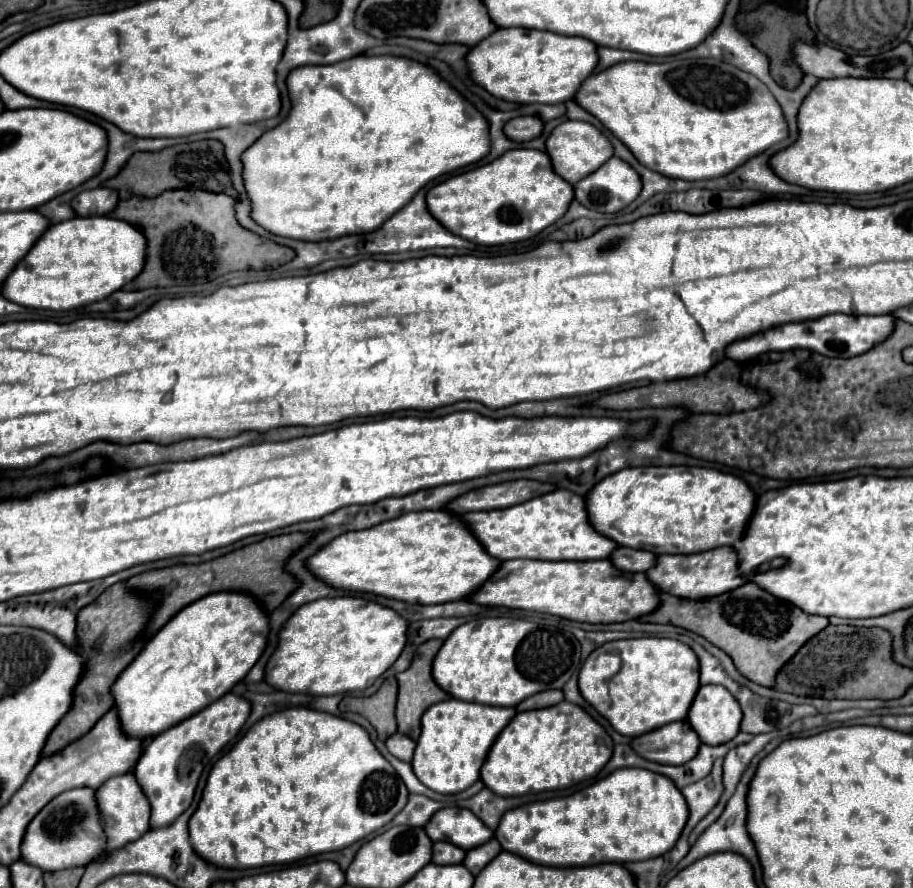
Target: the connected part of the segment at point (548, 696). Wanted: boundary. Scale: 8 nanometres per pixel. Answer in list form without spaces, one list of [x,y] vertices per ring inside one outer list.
[[[545,691],[539,695],[533,695],[531,699],[525,699],[521,705],[517,705],[517,711],[525,709],[541,709],[541,707],[551,707],[563,701],[563,691]]]

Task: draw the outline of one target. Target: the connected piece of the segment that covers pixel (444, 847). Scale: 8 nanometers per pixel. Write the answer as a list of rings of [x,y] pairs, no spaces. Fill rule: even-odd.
[[[433,843],[433,863],[437,865],[455,865],[463,861],[465,851],[461,847],[455,847],[453,843]]]

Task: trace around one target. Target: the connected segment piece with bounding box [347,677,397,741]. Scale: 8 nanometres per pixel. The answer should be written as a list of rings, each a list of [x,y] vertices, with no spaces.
[[[389,677],[383,681],[381,689],[371,697],[351,697],[349,707],[355,713],[361,713],[379,733],[379,739],[387,739],[397,731],[395,723],[395,701],[397,701],[397,681]]]

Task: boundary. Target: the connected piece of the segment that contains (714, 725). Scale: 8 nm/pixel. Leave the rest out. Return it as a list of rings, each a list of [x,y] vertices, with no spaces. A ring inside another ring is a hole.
[[[703,685],[689,709],[687,721],[707,745],[721,745],[739,733],[743,711],[739,701],[721,685]]]

